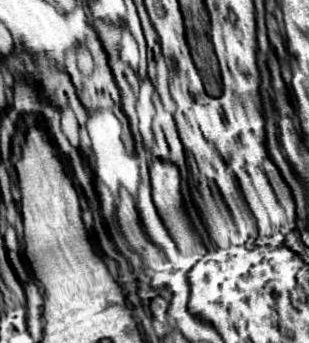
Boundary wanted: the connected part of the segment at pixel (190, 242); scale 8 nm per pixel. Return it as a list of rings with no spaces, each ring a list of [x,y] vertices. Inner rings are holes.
[[[166,160],[150,162],[150,188],[158,214],[182,254],[206,254],[200,236],[194,232],[180,196],[178,168]]]

